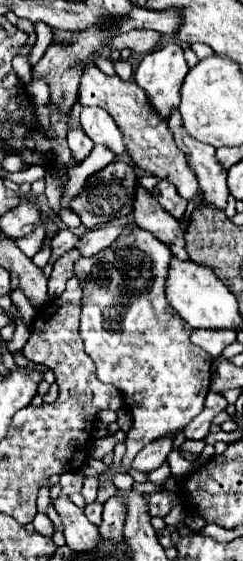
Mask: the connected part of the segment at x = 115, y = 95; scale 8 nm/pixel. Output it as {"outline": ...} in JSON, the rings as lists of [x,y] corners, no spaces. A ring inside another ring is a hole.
{"outline":[[[85,61],[83,67],[85,67],[85,71],[81,73],[81,83],[79,83],[79,93],[77,93],[79,103],[103,107],[113,117],[113,121],[117,123],[121,135],[125,135],[125,145],[129,147],[129,155],[133,157],[133,161],[141,169],[153,173],[155,177],[167,179],[173,185],[177,185],[177,191],[183,199],[187,199],[187,201],[195,199],[195,193],[199,191],[197,179],[195,179],[193,171],[189,169],[189,163],[187,163],[183,151],[175,145],[171,131],[167,127],[167,121],[161,119],[151,109],[145,91],[137,83],[123,81],[121,77],[105,75],[91,61]]]}

